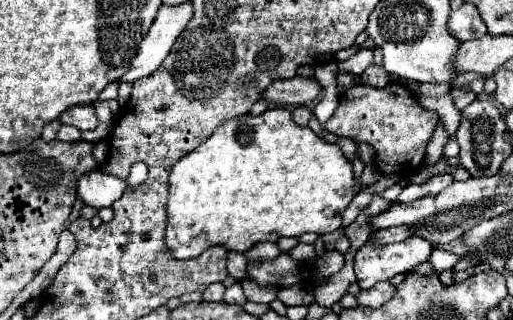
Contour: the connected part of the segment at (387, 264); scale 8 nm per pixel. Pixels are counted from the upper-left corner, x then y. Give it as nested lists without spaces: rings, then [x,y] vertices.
[[[408,237],[402,243],[376,245],[368,241],[358,249],[354,259],[354,271],[360,289],[370,289],[380,281],[388,281],[398,273],[406,273],[412,267],[428,261],[432,245],[420,237]]]

